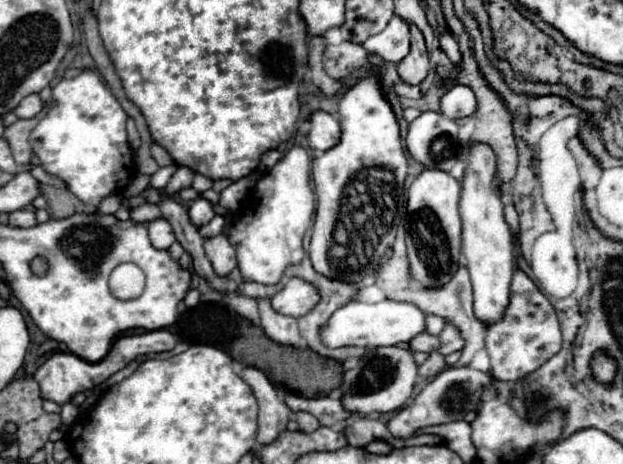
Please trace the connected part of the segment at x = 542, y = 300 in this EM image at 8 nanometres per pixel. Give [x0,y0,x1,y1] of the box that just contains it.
[486,255,562,383]

